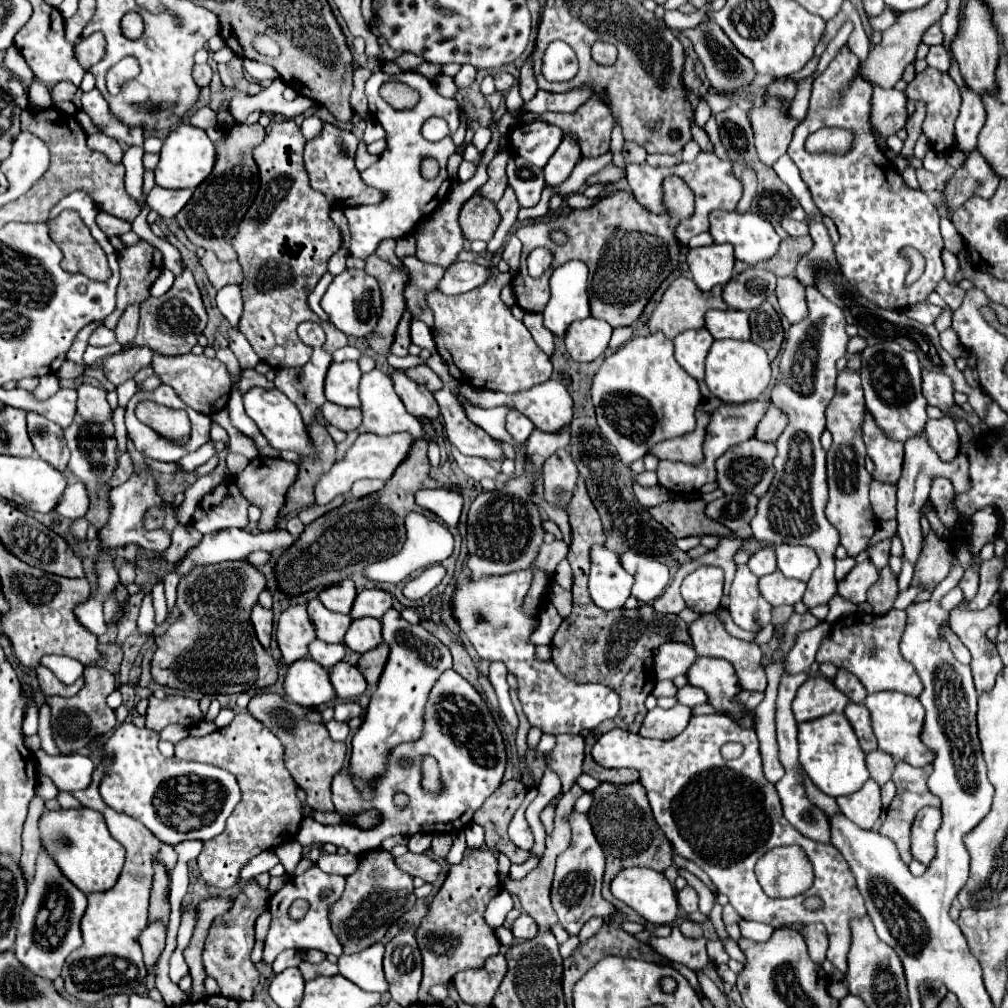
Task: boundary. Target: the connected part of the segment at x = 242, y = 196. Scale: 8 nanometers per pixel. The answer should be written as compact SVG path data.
M251 124L251 126L233 126L231 130L227 130L227 138L217 146L217 162L215 168L211 172L211 176L207 180L203 180L203 184L199 184L199 188L195 188L193 198L187 202L187 208L183 208L175 218L179 222L179 226L183 228L183 232L187 234L187 238L195 244L201 246L205 250L213 250L217 254L217 258L221 262L229 262L229 260L237 260L235 250L233 250L233 236L237 232L237 226L241 222L241 218L245 216L247 208L253 204L255 194L259 190L259 168L253 160L253 148L257 148L265 138L265 130L259 124Z

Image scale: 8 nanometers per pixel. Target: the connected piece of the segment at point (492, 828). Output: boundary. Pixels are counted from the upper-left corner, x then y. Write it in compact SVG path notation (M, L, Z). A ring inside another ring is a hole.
M521 780L503 782L473 818L473 822L477 822L485 830L487 848L503 852L511 860L511 864L523 864L529 858L529 852L517 848L507 836L507 826L515 810L523 804L525 794L527 788Z

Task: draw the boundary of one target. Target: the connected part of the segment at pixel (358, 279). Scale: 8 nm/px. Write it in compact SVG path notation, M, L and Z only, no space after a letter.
M345 270L339 276L333 278L333 282L329 284L323 300L321 300L323 310L329 314L331 322L335 328L339 328L341 332L345 332L347 336L369 336L375 326L377 320L381 316L381 292L377 286L377 280L371 278L369 274L365 274L365 270Z

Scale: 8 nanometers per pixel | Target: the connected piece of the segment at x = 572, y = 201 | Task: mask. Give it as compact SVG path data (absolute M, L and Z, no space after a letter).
M575 192L575 194L565 196L565 204L567 204L569 208L587 208L587 206L593 204L593 200L589 200L589 198L585 198L583 194Z

